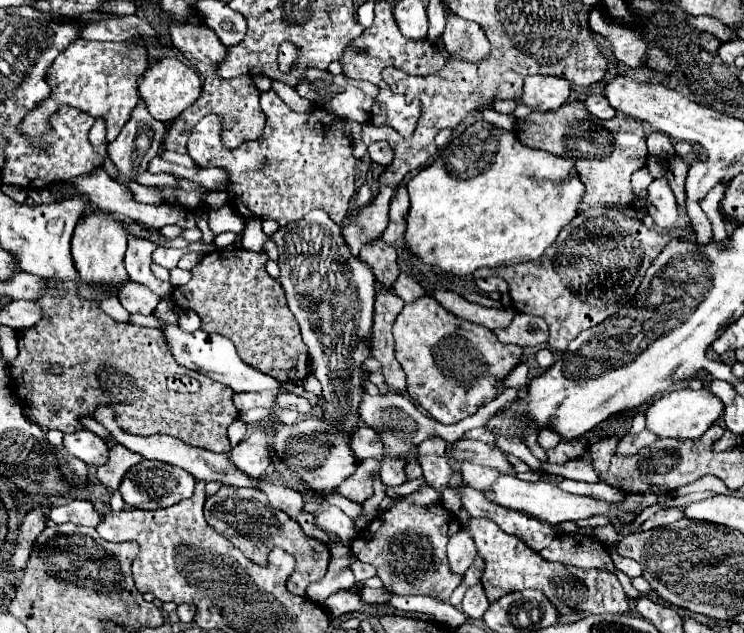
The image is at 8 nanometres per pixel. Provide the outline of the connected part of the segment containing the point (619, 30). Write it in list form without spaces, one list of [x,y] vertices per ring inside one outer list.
[[[596,8],[590,12],[590,28],[592,28],[592,32],[604,36],[610,42],[614,56],[622,64],[626,64],[626,66],[630,66],[634,70],[642,68],[640,58],[645,54],[647,44],[638,30],[628,28],[628,26],[612,24]]]

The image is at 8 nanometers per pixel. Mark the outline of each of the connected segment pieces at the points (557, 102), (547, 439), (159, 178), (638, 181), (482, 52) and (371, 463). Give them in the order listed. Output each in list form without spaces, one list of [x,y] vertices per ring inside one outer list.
[[[528,76],[524,80],[522,104],[534,110],[558,110],[568,102],[570,82],[556,76]]]
[[[542,428],[542,434],[538,436],[538,442],[540,442],[540,446],[544,448],[544,450],[548,450],[548,448],[554,448],[556,444],[558,444],[558,432],[554,432],[554,430],[544,430]]]
[[[148,171],[137,173],[135,180],[145,186],[171,185],[176,186],[176,178],[171,174],[152,174]]]
[[[644,166],[644,168],[640,168],[640,170],[634,172],[631,178],[631,184],[634,192],[636,192],[636,198],[640,198],[640,196],[646,194],[646,186],[648,186],[652,180],[654,180],[654,178],[650,176],[648,166]]]
[[[456,14],[446,16],[446,30],[442,34],[444,46],[450,54],[464,56],[468,60],[484,60],[488,56],[490,44],[486,34],[476,22],[464,20]]]
[[[376,458],[362,460],[358,464],[358,470],[350,478],[346,478],[342,484],[338,484],[334,492],[362,504],[364,500],[372,496],[372,474],[378,472],[378,466],[380,466],[380,460]]]

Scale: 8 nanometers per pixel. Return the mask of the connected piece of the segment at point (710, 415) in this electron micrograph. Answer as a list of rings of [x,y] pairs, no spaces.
[[[680,388],[664,394],[646,410],[646,428],[654,432],[658,438],[692,438],[702,436],[724,412],[724,404],[718,396],[714,396],[708,388],[692,390]]]

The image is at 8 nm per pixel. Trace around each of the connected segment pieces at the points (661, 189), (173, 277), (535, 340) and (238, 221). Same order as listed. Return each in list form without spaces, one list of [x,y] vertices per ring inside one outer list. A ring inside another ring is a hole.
[[[658,178],[648,186],[646,212],[662,230],[672,230],[676,226],[676,198],[666,178]]]
[[[172,268],[172,270],[170,270],[170,284],[172,284],[172,286],[186,284],[190,278],[192,278],[192,274],[186,272],[186,270],[180,270],[180,268]]]
[[[518,312],[514,314],[514,320],[508,328],[496,330],[494,334],[502,344],[516,344],[520,348],[544,344],[548,338],[548,330],[542,318],[534,318],[534,316],[518,314]]]
[[[223,206],[218,210],[210,210],[208,214],[208,224],[214,234],[220,232],[243,232],[244,219],[230,206]],[[230,214],[230,216],[228,216]]]

